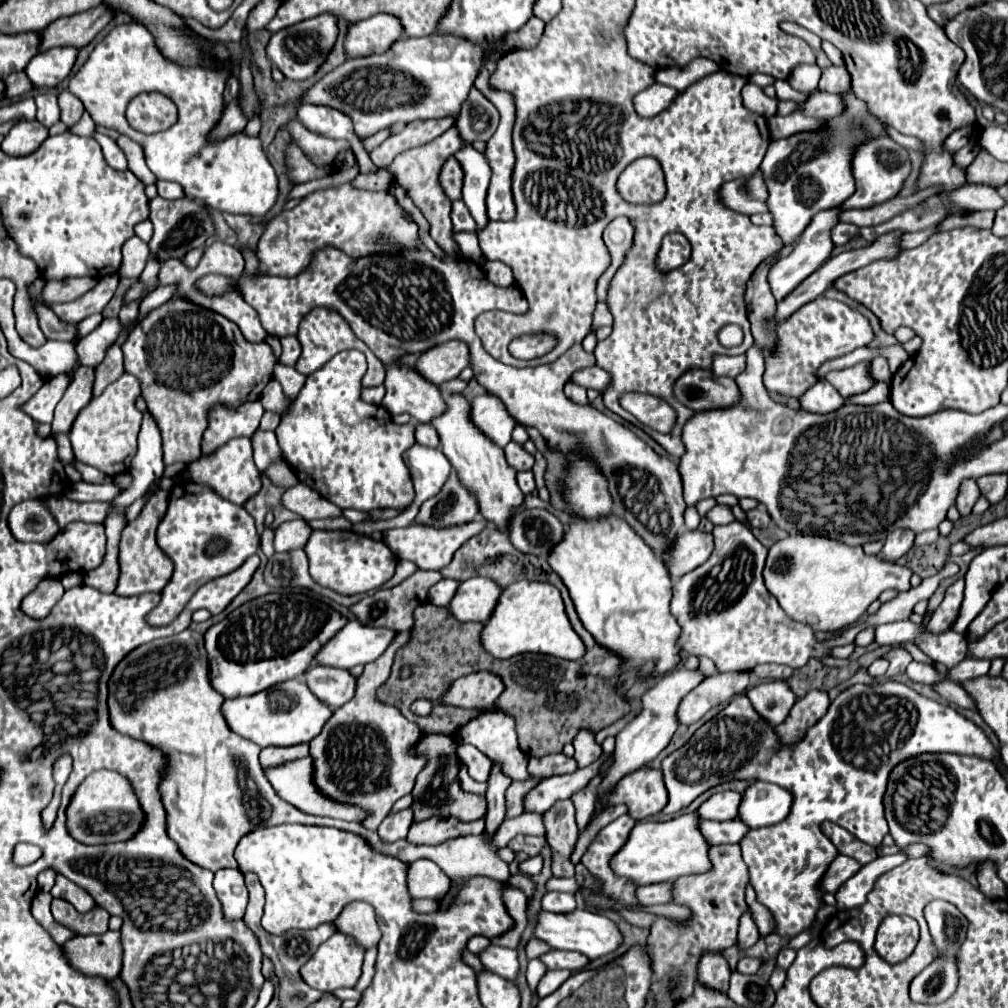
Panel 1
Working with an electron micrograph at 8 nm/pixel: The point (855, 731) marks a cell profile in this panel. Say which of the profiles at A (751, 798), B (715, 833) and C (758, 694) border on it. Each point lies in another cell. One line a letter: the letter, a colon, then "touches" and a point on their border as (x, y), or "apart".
A: touches (785, 789)
B: touches (744, 835)
C: touches (758, 711)

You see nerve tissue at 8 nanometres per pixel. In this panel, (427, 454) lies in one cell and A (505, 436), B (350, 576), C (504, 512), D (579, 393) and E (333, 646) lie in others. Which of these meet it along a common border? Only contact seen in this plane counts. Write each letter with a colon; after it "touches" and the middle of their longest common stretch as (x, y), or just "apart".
A: apart
B: touches (359, 534)
C: touches (446, 457)
D: apart
E: apart

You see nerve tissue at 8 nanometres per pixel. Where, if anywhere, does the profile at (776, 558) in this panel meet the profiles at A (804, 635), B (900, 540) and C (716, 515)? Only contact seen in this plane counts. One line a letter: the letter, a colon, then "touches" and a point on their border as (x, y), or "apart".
A: touches (777, 600)
B: touches (886, 559)
C: apart

